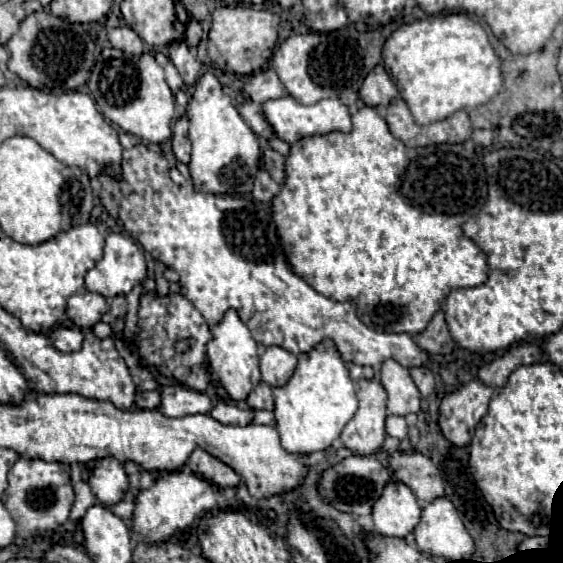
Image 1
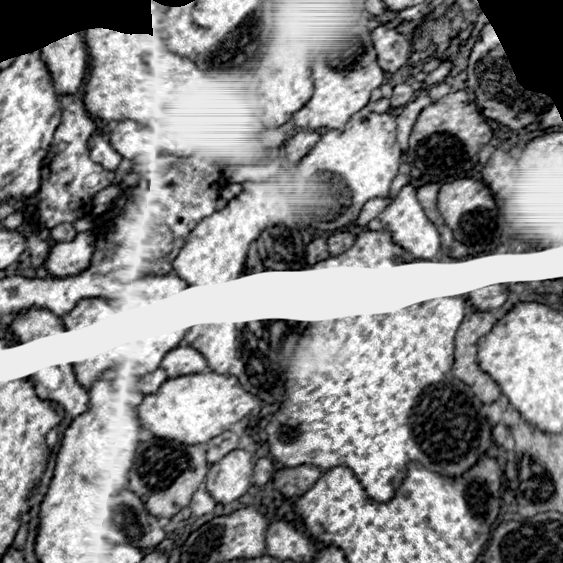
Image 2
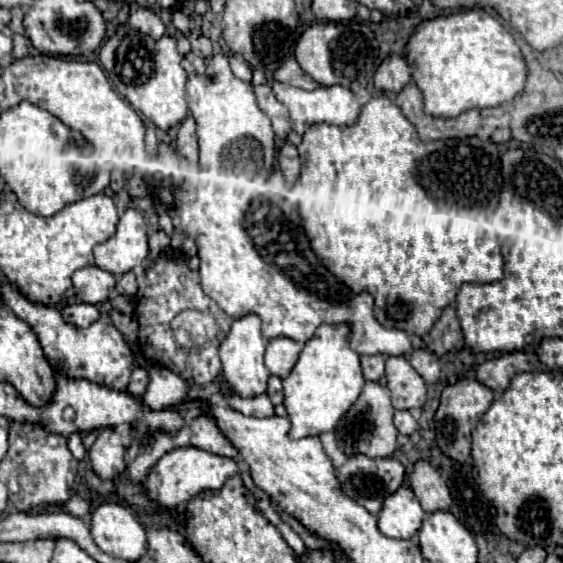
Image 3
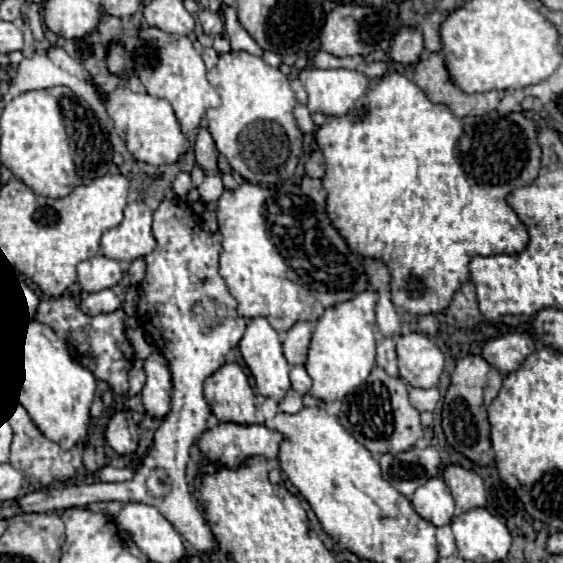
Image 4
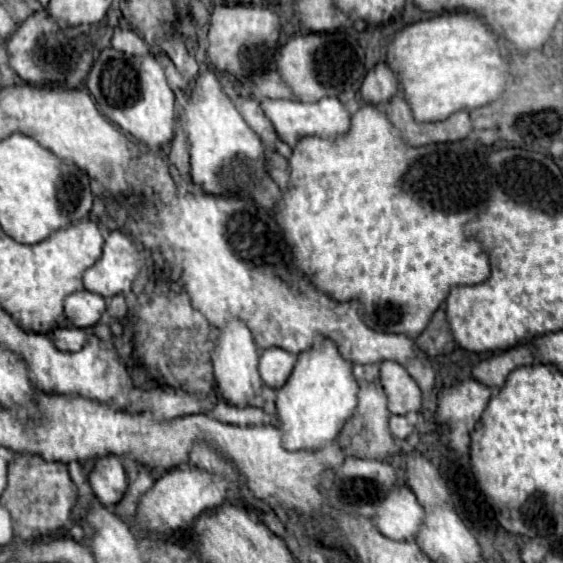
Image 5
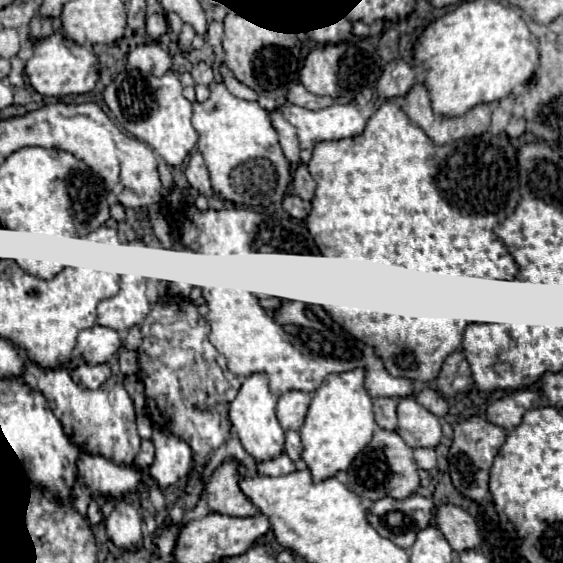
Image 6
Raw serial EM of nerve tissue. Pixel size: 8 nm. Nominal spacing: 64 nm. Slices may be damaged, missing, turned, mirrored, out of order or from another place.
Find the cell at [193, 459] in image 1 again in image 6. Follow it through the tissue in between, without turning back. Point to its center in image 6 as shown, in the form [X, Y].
[224, 494]

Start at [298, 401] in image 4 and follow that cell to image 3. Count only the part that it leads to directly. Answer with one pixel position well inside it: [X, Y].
[261, 407]

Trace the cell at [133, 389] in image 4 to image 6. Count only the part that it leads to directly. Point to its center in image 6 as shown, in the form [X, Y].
[146, 455]

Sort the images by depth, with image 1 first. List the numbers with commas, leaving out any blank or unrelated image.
1, 5, 3, 6, 2, 4

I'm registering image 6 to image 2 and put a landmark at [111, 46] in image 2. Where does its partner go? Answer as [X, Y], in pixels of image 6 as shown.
[6, 316]

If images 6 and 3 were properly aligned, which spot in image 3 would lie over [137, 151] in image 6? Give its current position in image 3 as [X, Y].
[129, 116]

